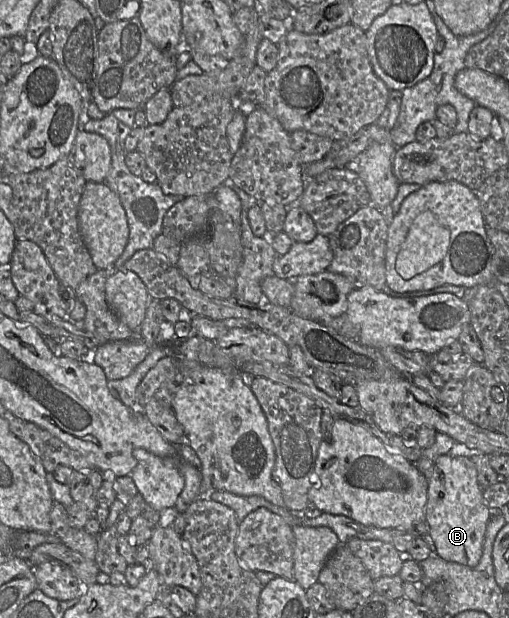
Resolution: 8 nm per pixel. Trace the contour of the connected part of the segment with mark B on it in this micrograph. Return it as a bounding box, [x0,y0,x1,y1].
[425,455,492,567]

